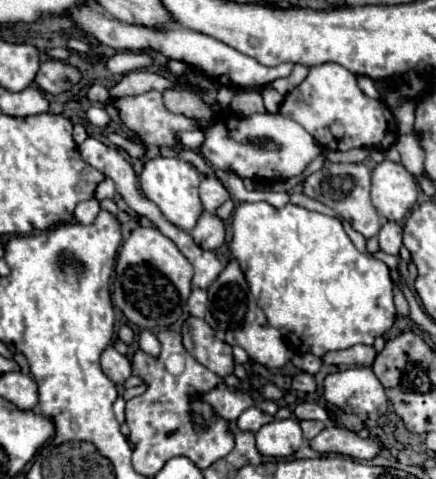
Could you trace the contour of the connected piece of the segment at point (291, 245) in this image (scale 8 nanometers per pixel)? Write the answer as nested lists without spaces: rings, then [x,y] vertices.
[[[243,202],[233,214],[231,256],[239,260],[247,278],[257,278],[257,274],[261,274],[257,304],[265,312],[269,324],[283,332],[287,344],[295,352],[311,352],[321,358],[329,350],[345,350],[361,342],[373,346],[375,338],[385,336],[395,324],[389,266],[359,252],[343,230],[343,224],[333,216],[293,204],[277,210],[267,202]]]

